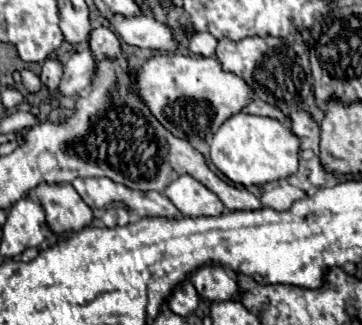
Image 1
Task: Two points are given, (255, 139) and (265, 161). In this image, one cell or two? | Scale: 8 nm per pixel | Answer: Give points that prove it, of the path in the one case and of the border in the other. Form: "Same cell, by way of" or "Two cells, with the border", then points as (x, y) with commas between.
Same cell, by way of (255, 150)

